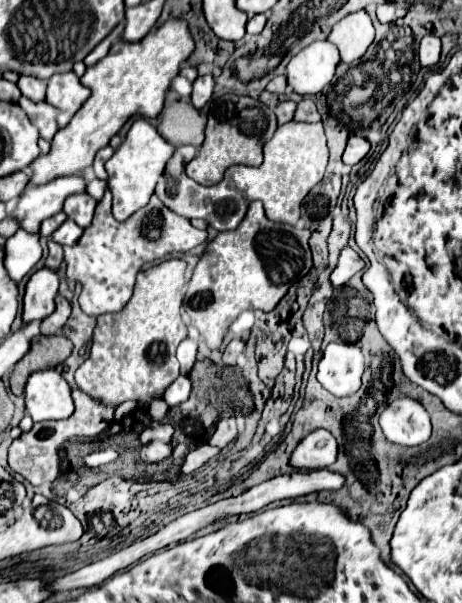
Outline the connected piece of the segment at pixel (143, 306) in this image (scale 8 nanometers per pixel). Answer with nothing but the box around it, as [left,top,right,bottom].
[75,259,187,405]

